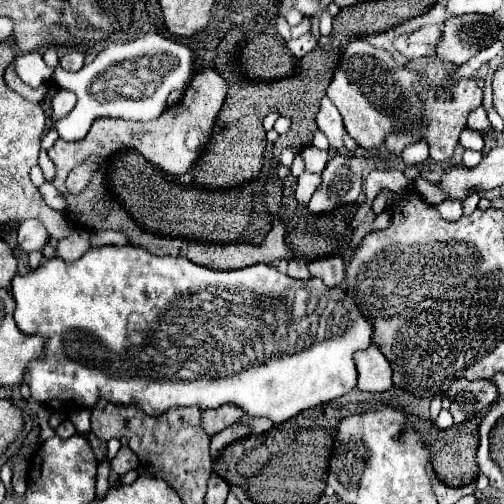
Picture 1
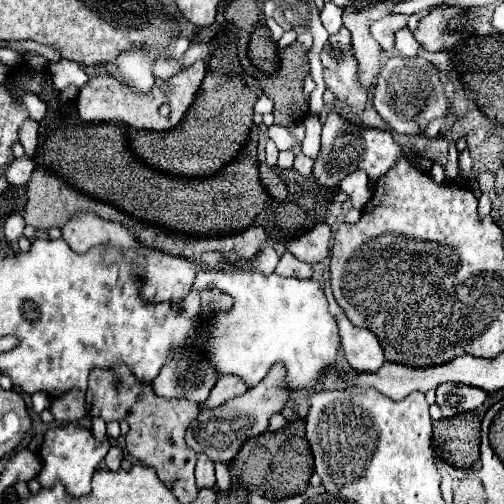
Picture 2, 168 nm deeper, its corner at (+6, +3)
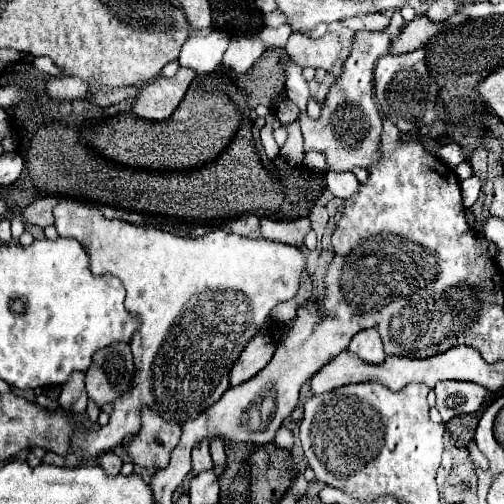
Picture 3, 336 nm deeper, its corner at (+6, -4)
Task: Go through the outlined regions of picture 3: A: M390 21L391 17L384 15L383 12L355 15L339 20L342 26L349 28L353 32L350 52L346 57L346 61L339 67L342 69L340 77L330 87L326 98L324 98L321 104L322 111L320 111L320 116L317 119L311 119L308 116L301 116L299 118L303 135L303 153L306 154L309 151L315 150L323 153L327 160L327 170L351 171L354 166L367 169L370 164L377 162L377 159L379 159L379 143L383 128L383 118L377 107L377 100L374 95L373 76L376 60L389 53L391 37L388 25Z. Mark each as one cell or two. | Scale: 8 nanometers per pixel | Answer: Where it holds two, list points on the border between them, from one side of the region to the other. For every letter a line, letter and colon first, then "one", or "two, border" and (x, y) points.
A: two, border (387, 28), (382, 30), (356, 30), (353, 32)

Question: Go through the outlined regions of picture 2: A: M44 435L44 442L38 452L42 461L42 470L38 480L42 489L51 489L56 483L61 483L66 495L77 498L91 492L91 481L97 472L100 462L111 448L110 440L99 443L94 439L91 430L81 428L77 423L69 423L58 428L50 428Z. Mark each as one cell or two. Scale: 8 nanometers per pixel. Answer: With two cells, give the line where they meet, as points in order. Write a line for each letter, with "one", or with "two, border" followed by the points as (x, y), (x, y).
A: one

